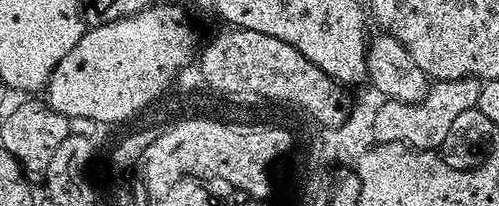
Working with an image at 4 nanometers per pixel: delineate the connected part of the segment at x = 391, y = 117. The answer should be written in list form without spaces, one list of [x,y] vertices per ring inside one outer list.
[[[478,77],[435,81],[424,93],[422,101],[387,101],[377,111],[377,119],[374,120],[373,135],[376,142],[380,145],[407,145],[410,149],[424,151],[438,150],[445,143],[445,135],[449,135],[457,115],[475,108],[482,86],[483,82]]]

